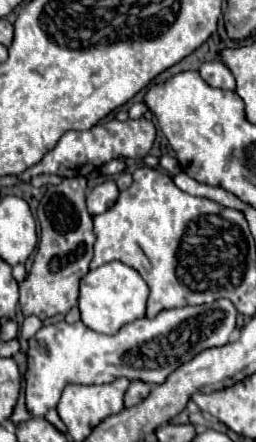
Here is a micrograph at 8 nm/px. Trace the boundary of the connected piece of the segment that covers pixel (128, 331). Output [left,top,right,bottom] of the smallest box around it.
[25,299,237,417]

